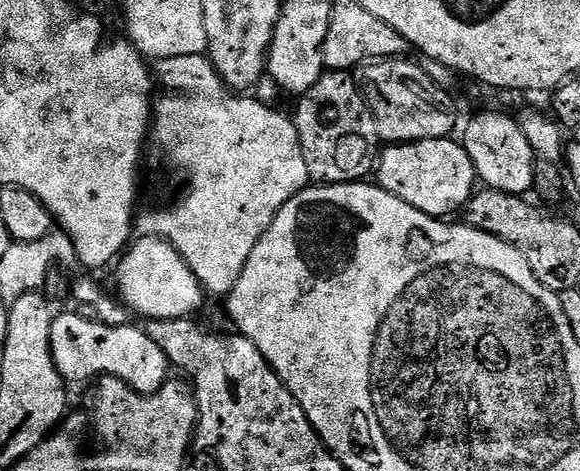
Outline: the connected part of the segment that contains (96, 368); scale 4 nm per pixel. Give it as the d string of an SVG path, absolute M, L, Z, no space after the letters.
M55 314L52 325L52 357L56 369L67 384L86 383L111 375L124 381L134 391L151 395L161 389L171 378L172 364L169 357L148 337L141 326L113 327L99 323L97 318L85 319L82 315Z

